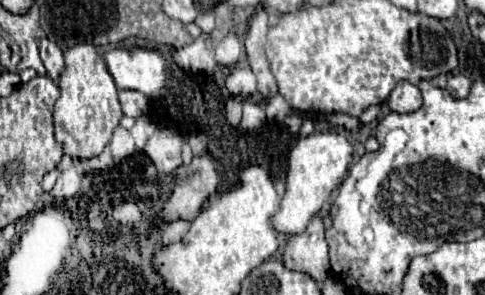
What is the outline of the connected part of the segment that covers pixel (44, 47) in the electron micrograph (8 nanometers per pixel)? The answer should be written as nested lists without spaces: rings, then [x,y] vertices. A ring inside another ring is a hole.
[[[41,38],[39,40],[39,52],[41,52],[41,60],[47,68],[47,74],[57,80],[59,74],[61,74],[61,68],[63,68],[63,54],[61,54],[61,48],[57,44],[53,44],[51,40],[47,38]]]

